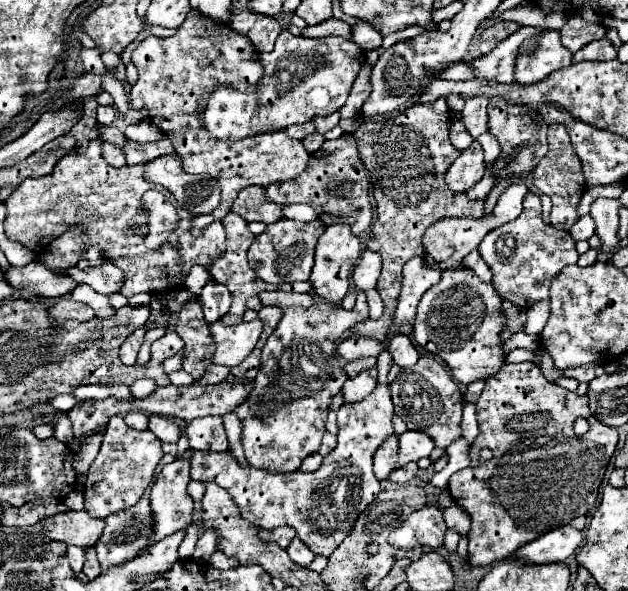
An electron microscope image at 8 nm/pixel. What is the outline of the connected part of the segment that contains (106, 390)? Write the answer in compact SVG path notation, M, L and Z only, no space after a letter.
M83 385L71 391L77 399L107 399L107 397L133 397L125 385Z

